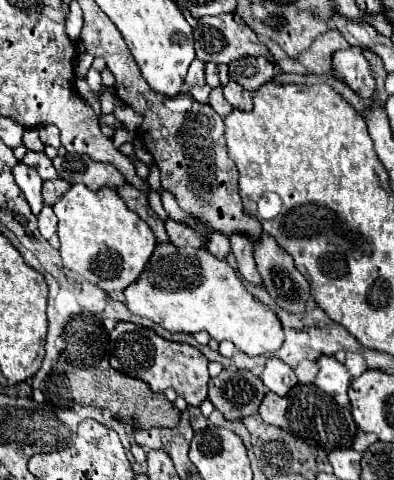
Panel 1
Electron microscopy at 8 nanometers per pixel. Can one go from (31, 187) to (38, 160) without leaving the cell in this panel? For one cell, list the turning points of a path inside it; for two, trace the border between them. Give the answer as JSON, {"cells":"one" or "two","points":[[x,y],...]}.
{"cells":"two","points":[[18,163],[24,164],[25,166],[29,166],[29,168],[35,169],[36,173],[39,174],[39,176],[44,181]]}

